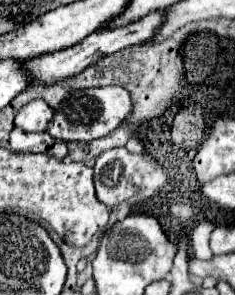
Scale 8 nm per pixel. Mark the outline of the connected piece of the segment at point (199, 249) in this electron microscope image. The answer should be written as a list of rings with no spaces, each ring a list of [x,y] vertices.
[[[206,220],[200,222],[200,224],[194,228],[194,232],[192,232],[192,236],[190,236],[194,258],[200,258],[200,260],[212,260],[212,258],[214,258],[210,246],[208,246],[208,240],[210,240],[212,230],[214,230],[214,226],[212,226],[210,222],[206,222]]]

